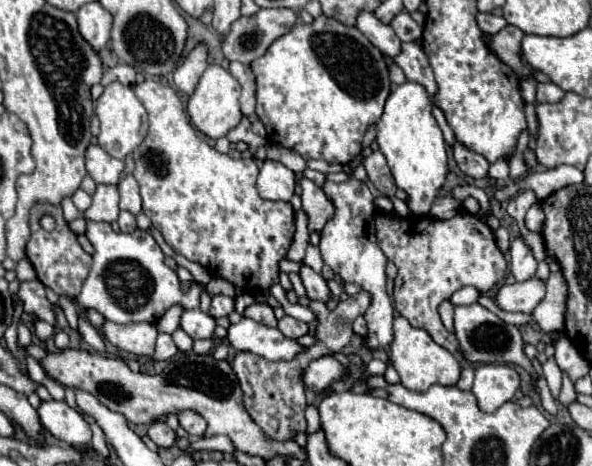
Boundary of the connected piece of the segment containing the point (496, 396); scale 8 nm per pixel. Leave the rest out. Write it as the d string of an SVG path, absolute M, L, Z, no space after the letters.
M481 364L475 368L475 382L471 392L483 412L493 412L509 402L519 388L519 374L505 364Z

